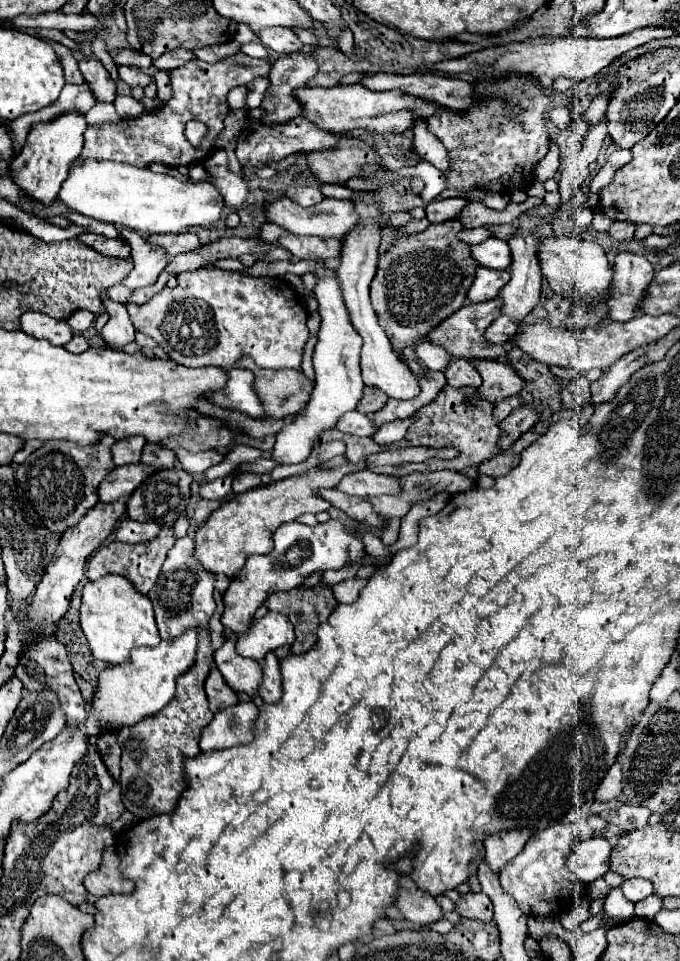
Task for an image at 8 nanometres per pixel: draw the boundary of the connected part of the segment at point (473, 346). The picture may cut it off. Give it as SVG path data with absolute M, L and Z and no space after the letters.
M490 299L490 301L482 301L482 303L468 303L462 309L458 309L458 313L450 315L446 321L442 321L430 335L428 341L444 345L454 357L458 359L504 359L508 357L508 349L504 345L490 345L484 341L484 331L486 327L498 319L502 315L502 299Z

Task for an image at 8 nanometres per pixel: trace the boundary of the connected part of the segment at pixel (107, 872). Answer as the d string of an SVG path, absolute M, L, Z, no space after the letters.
M104 847L102 863L96 871L88 873L84 879L84 887L90 895L102 897L102 895L116 895L116 893L130 893L134 889L132 881L120 875L118 871L118 853L114 847Z

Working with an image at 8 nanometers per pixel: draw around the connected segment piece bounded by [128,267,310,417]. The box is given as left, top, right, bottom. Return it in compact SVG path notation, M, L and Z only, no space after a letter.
M216 267L188 271L178 275L178 287L170 289L164 287L144 305L128 305L130 319L136 331L150 335L168 355L172 361L182 363L184 367L220 367L228 373L228 381L222 391L214 391L208 395L208 401L216 407L230 409L244 413L248 417L266 417L266 409L262 399L254 389L254 373L248 369L234 367L242 357L252 357L258 367L262 369L296 369L302 371L302 353L308 341L308 327L306 327L306 307L300 303L296 291L290 283L282 277L248 277L242 273L222 271Z

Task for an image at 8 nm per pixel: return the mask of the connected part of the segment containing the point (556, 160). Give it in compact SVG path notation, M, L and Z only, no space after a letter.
M550 139L550 149L544 159L542 159L534 169L534 175L538 177L540 181L546 181L546 179L553 178L558 171L560 165L560 151L557 145L554 145L552 139Z

